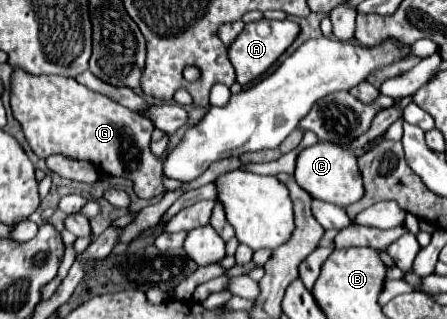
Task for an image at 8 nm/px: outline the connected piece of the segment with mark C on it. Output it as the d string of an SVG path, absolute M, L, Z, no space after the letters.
M315 143L315 145L307 147L305 151L301 151L301 155L297 157L295 181L311 197L339 205L339 207L353 205L357 201L361 201L361 197L365 195L363 179L361 179L359 167L357 167L357 157L351 151L347 151L345 147L335 145L335 143Z

